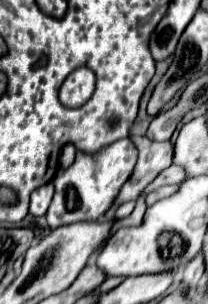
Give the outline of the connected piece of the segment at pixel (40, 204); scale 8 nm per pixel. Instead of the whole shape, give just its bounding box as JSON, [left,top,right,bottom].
[28,183,54,217]

